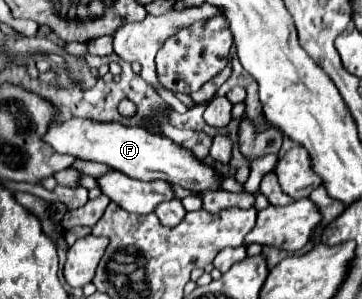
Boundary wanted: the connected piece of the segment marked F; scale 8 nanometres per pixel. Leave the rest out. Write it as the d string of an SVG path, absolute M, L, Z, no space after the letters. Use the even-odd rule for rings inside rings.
M68 119L68 121L52 121L44 141L62 155L72 155L82 161L96 161L104 163L110 169L116 169L132 179L154 181L162 179L168 183L178 183L190 191L204 191L204 189L218 189L222 175L204 165L202 161L194 159L188 149L172 143L162 135L154 135L142 127L126 127L122 123L100 123L92 119Z

